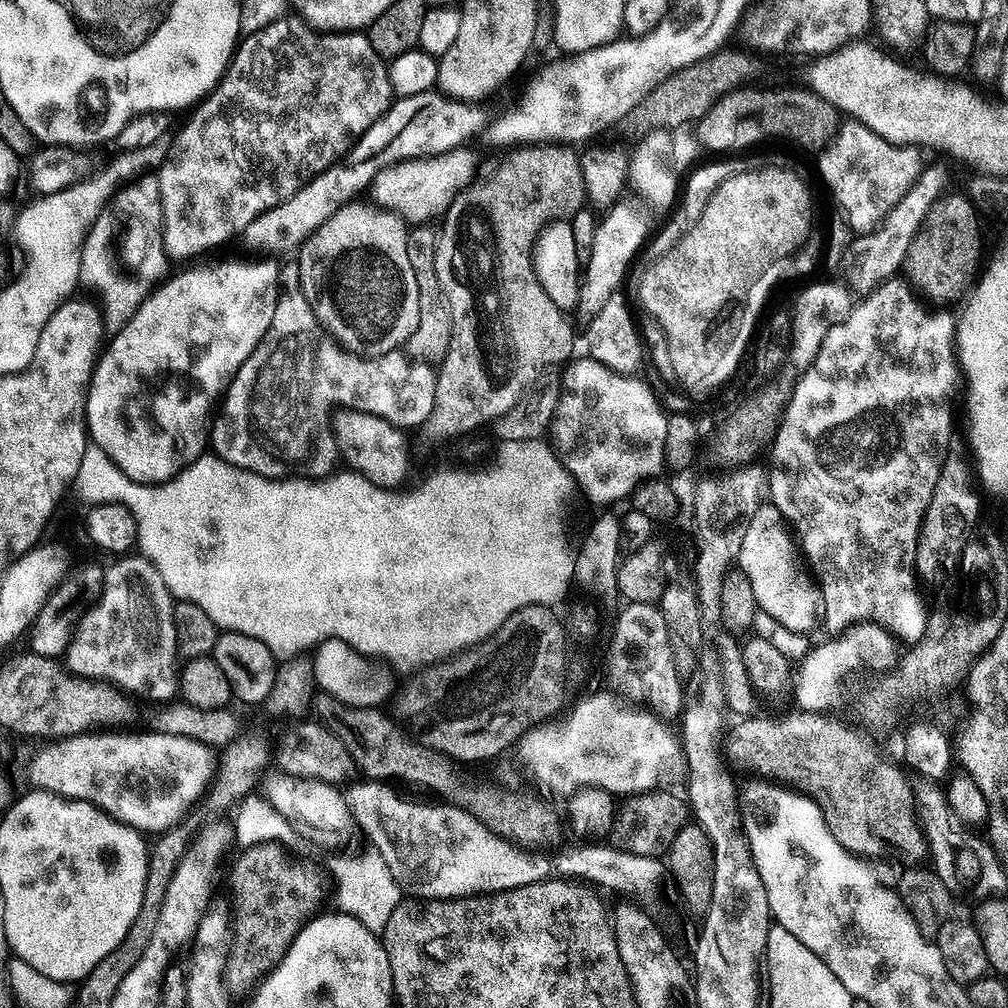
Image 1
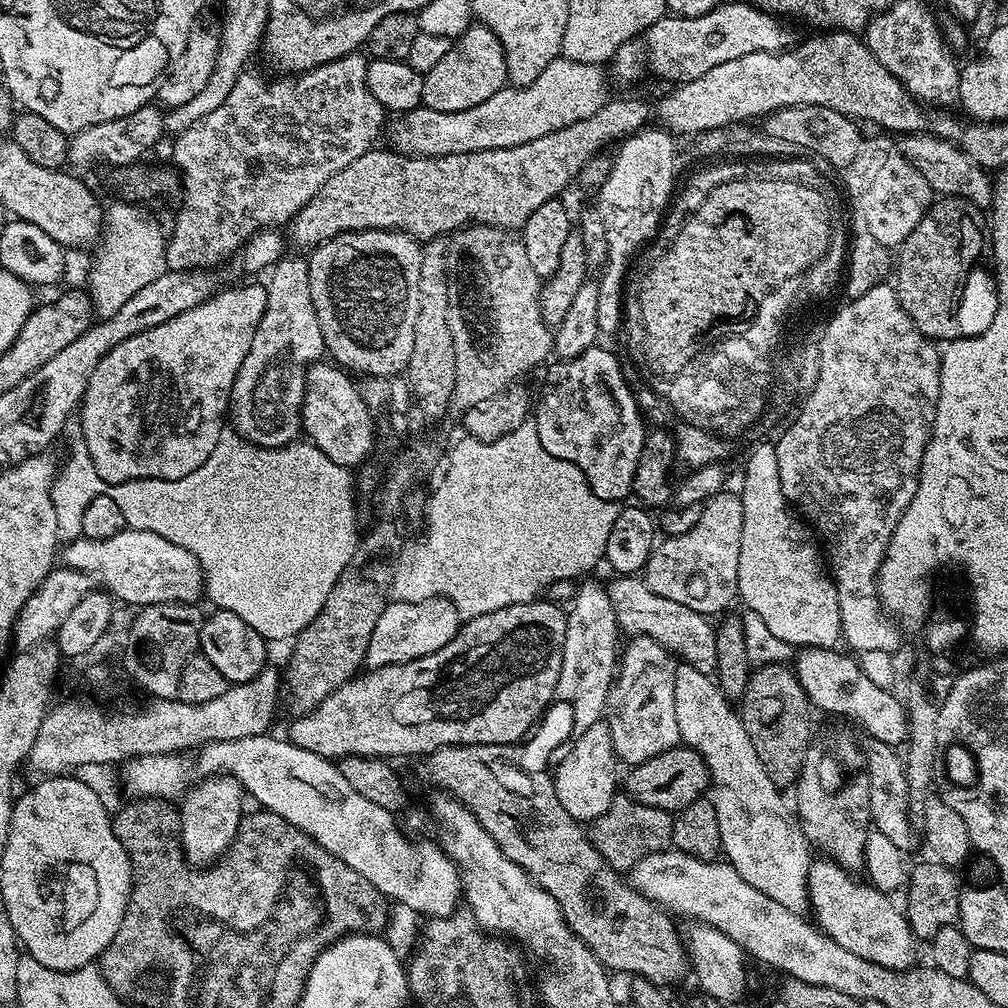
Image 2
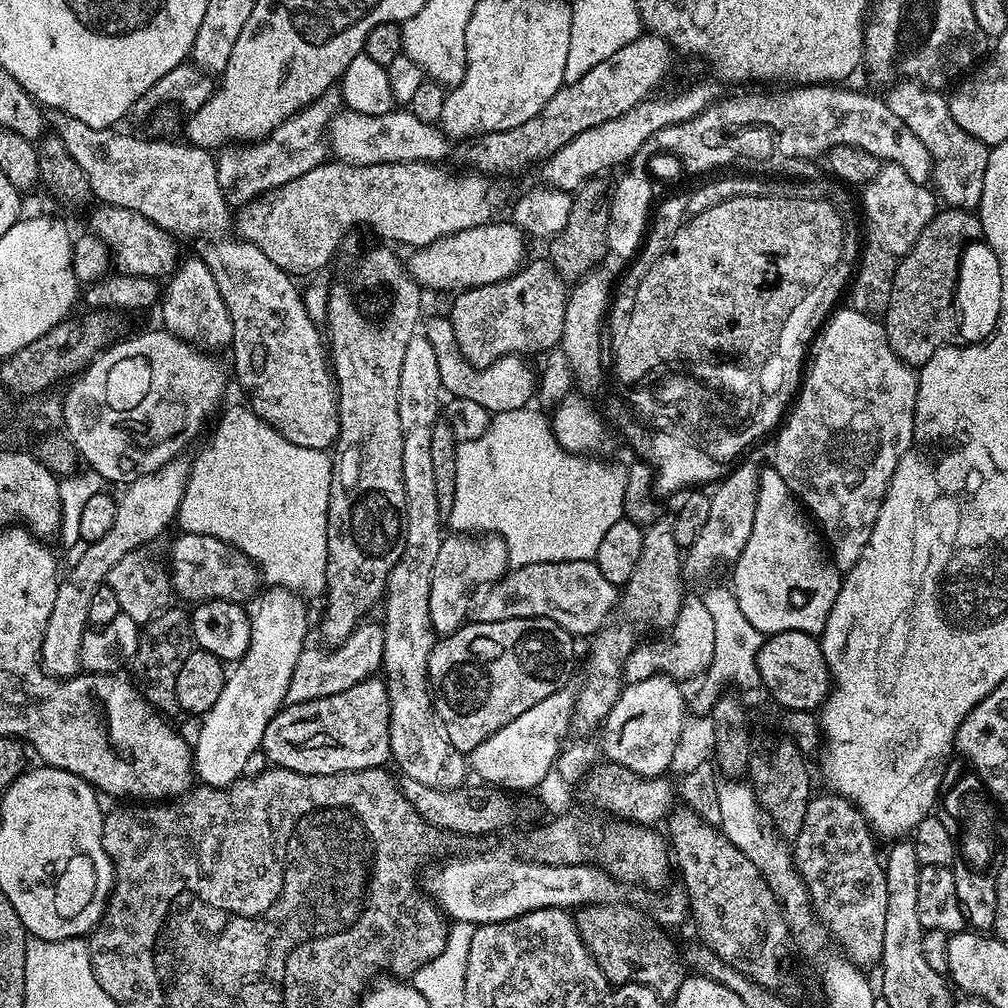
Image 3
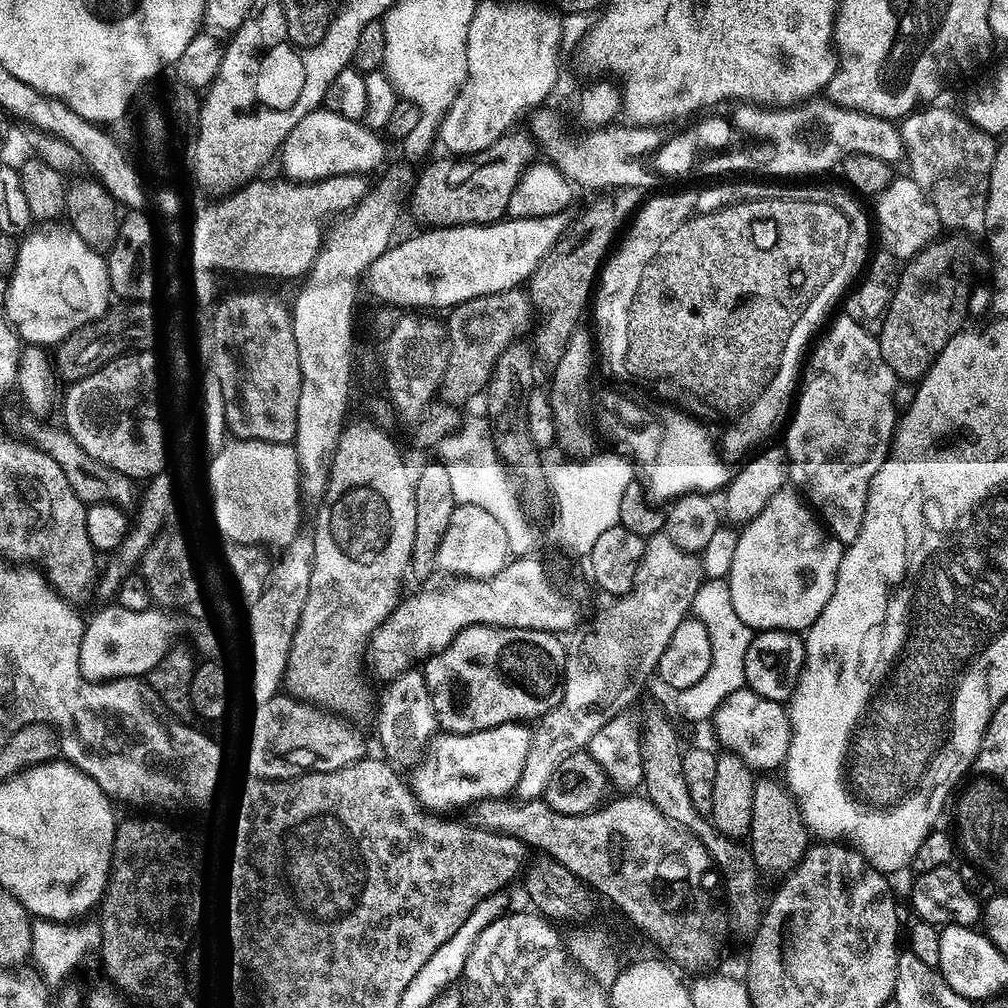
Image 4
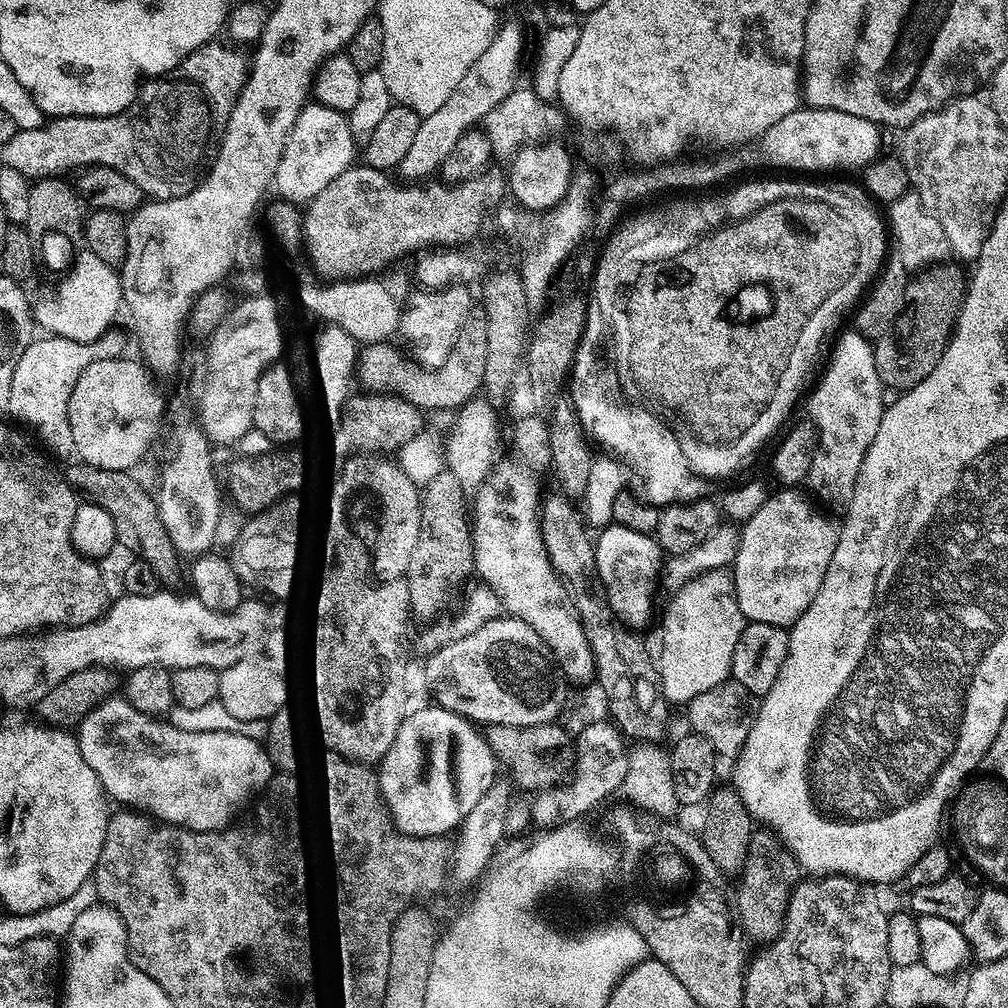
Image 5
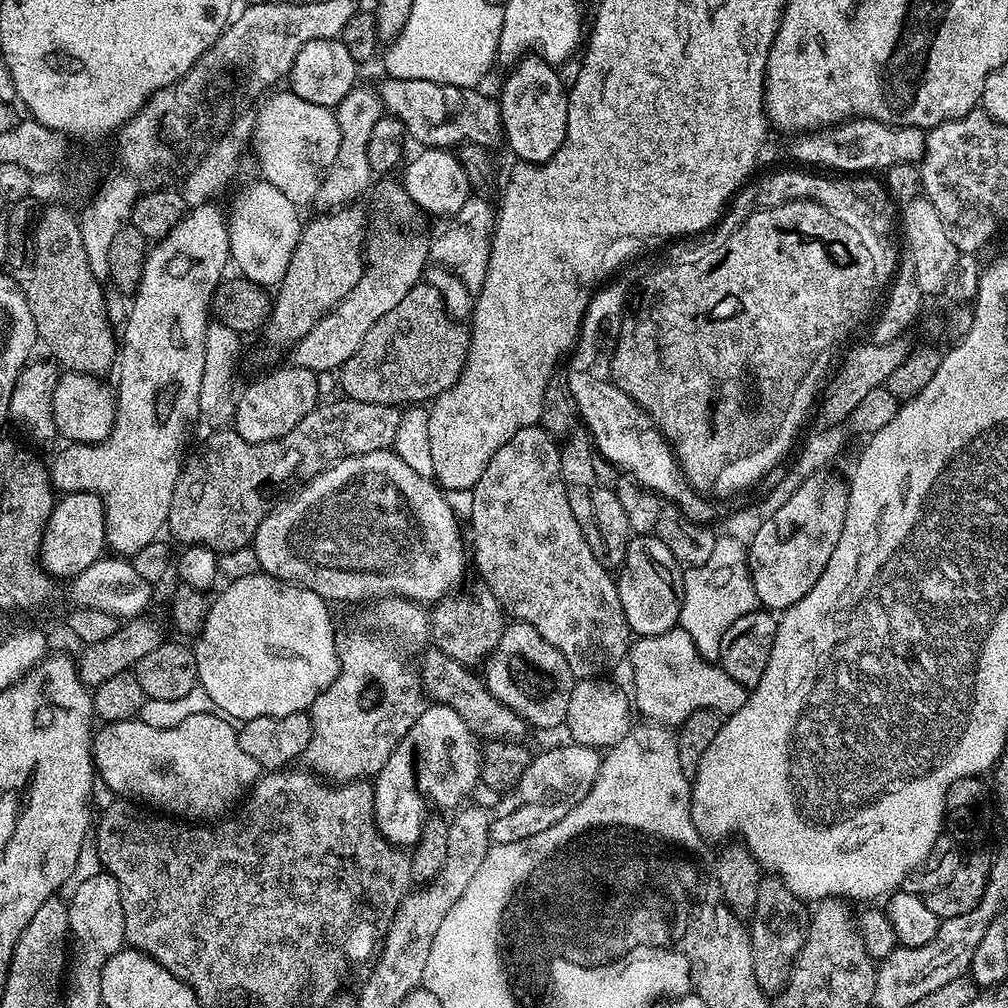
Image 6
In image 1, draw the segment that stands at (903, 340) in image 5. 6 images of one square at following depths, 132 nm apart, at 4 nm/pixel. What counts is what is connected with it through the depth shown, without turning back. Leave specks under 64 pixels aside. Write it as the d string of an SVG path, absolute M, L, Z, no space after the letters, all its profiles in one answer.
M944 194L930 206L909 247L906 261L907 279L925 301L936 306L952 306L948 304L955 300L963 301L967 297L978 279L978 269L981 267L980 220L981 213L964 194Z

